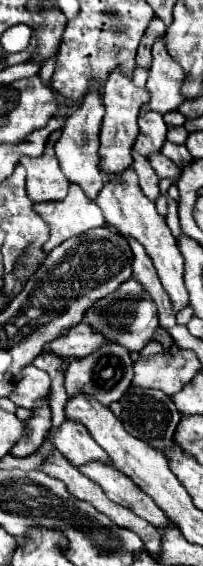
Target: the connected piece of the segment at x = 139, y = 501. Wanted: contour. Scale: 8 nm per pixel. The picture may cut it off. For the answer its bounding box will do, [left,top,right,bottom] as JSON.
[78,460,170,528]

